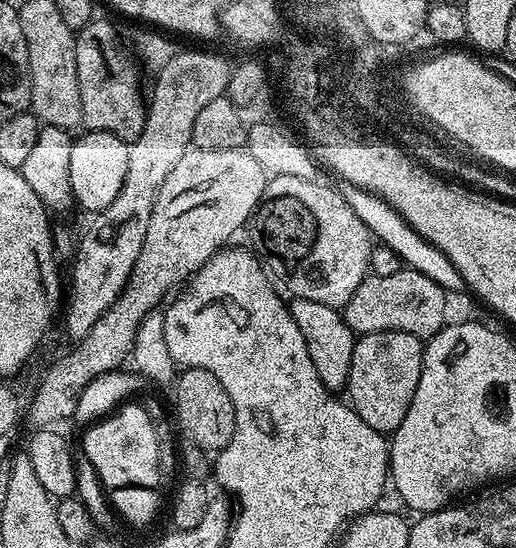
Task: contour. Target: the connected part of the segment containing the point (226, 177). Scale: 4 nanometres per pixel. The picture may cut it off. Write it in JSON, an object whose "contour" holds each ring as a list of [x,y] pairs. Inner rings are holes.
{"contour":[[[191,147],[172,166],[156,203],[152,206],[152,218],[148,218],[148,234],[144,234],[144,246],[140,246],[140,258],[136,258],[134,273],[126,284],[126,289],[116,298],[114,305],[92,326],[84,339],[77,341],[70,352],[60,357],[42,376],[28,406],[28,418],[33,427],[53,427],[74,415],[79,396],[84,388],[99,376],[116,371],[131,359],[134,339],[141,323],[149,312],[157,309],[179,286],[185,285],[214,255],[231,243],[230,240],[254,214],[254,209],[266,196],[266,171],[252,158],[252,154],[241,147],[232,149],[200,149]]]}

